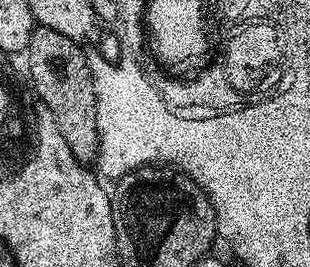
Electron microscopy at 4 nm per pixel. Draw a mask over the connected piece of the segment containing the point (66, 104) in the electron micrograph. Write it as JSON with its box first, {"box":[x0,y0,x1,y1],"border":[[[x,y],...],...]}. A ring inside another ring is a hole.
{"box":[27,26,100,162],"border":[[[37,26],[31,34],[27,57],[29,56],[29,76],[33,79],[33,88],[41,99],[40,103],[51,110],[59,130],[63,130],[63,138],[67,138],[71,154],[76,160],[93,162],[96,161],[100,146],[99,130],[96,126],[95,86],[89,69],[89,56],[81,48],[84,47],[78,41],[67,38],[67,34],[59,34],[59,30]]]}

